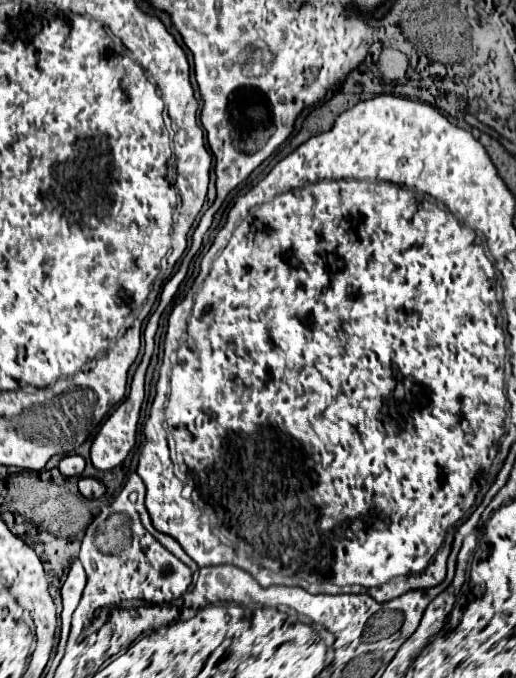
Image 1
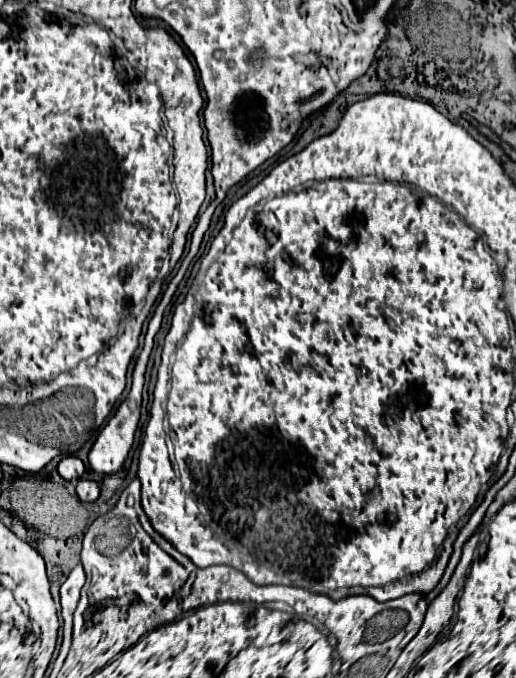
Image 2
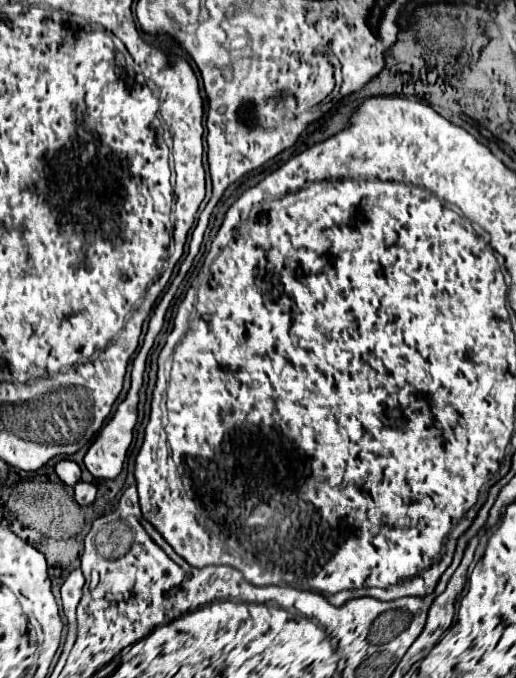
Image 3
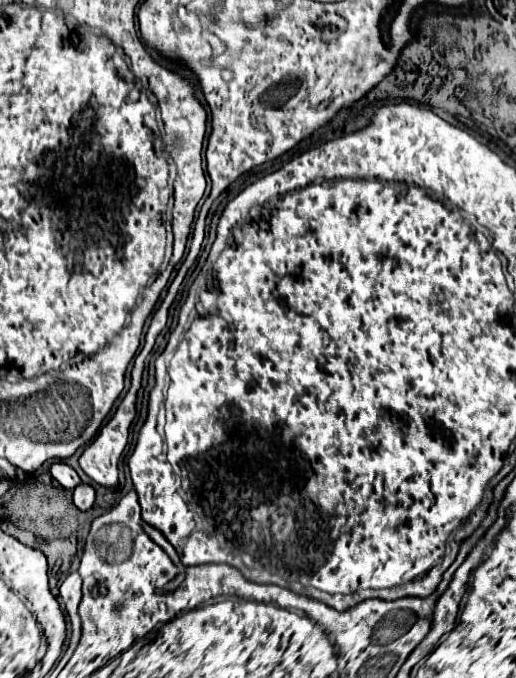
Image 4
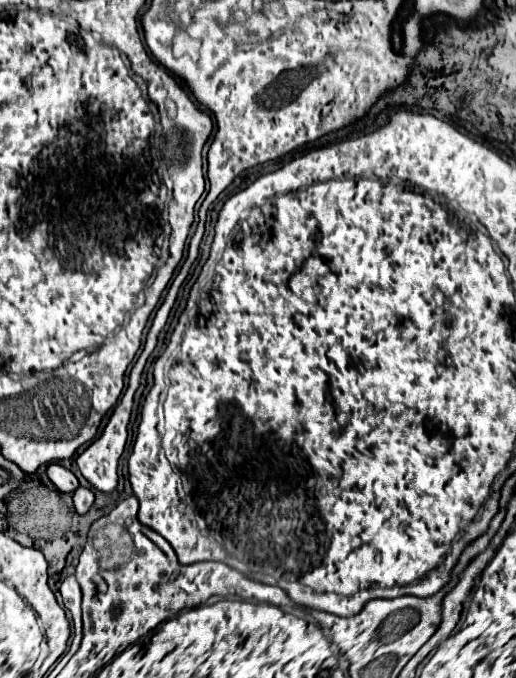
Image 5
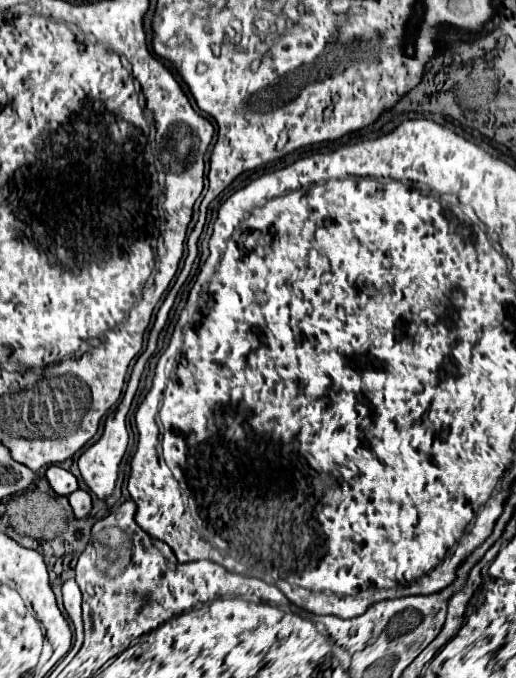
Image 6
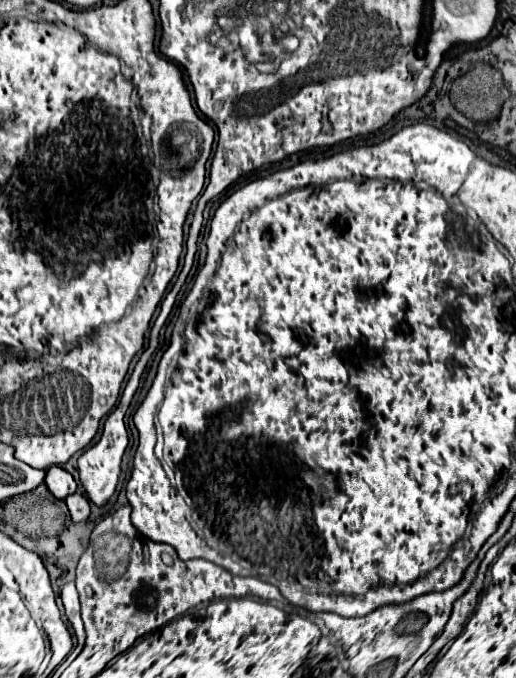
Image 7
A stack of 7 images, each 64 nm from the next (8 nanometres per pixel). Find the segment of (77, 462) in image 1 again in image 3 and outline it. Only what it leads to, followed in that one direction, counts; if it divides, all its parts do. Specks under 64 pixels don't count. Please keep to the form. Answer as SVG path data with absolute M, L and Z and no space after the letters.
M70 458L60 460L54 470L56 470L56 474L60 476L60 480L62 480L64 484L70 484L70 486L74 486L74 484L80 480L80 474L82 474L80 466L78 466L74 460L70 460Z

